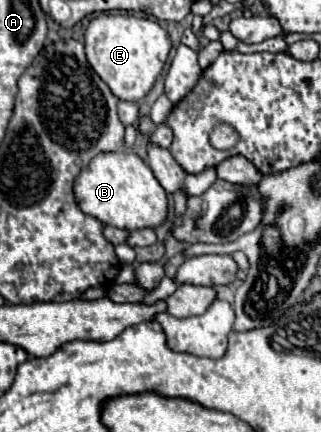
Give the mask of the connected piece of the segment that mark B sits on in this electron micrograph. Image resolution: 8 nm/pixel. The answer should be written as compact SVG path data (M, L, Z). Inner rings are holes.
M110 152L98 154L88 168L78 174L74 194L82 212L94 216L106 226L116 226L128 232L140 228L162 226L168 218L168 194L156 180L150 166L136 154Z

